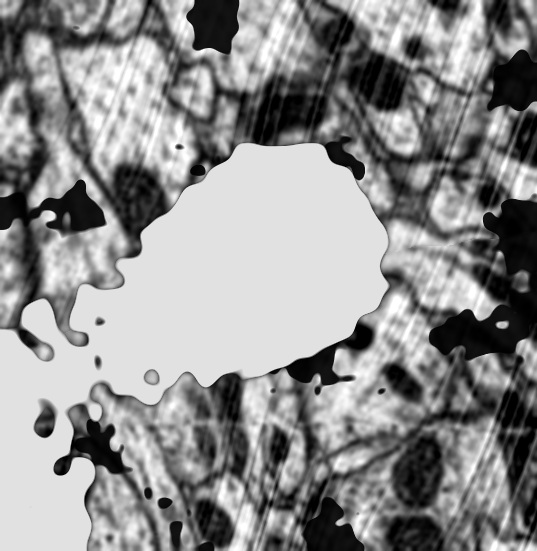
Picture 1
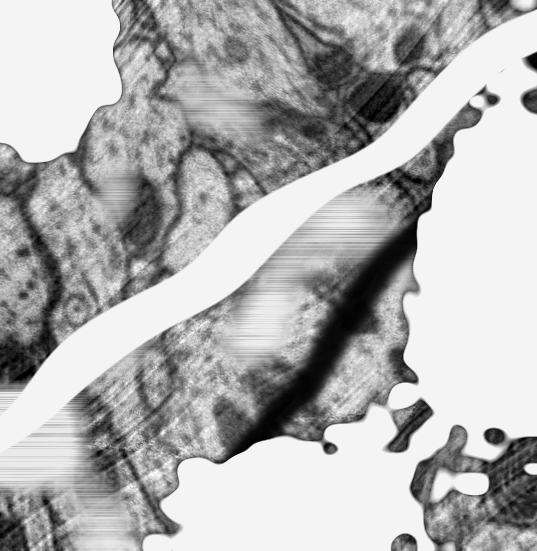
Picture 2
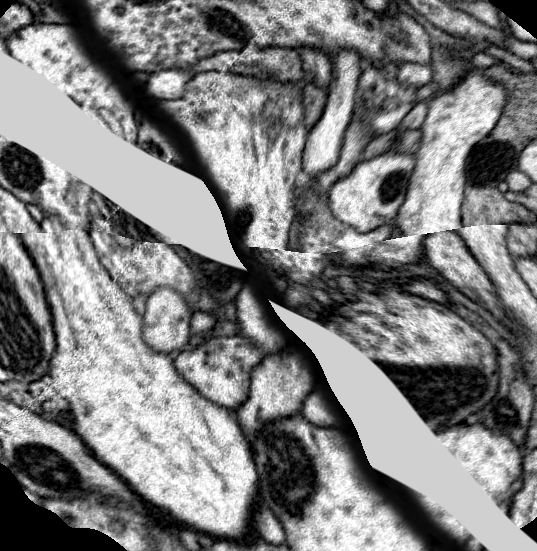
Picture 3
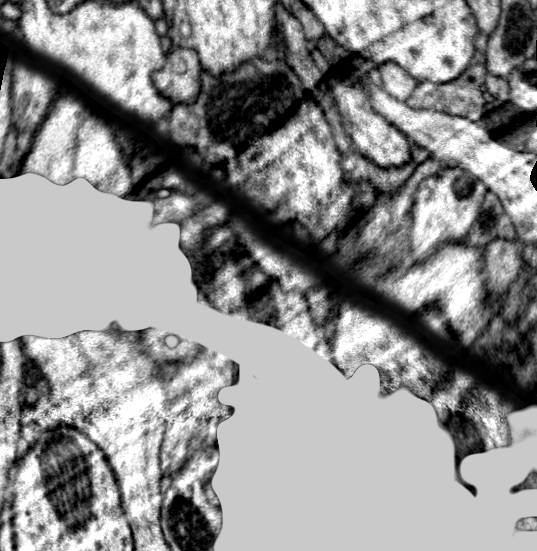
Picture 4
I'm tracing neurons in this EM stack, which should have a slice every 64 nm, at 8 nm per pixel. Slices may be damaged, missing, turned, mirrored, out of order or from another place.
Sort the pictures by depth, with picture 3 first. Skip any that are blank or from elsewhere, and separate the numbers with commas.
3, 4, 1, 2

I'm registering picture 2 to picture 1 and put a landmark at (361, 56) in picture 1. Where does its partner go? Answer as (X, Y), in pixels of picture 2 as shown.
(358, 82)

